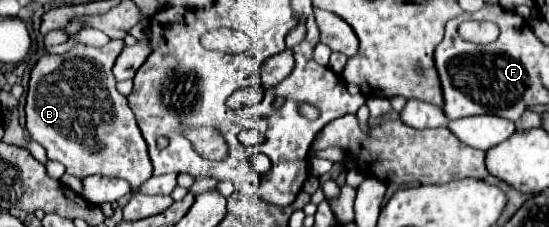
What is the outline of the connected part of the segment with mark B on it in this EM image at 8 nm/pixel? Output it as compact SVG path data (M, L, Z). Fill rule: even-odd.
M110 40L106 46L100 48L88 44L74 44L62 56L42 56L30 70L24 112L26 112L26 130L38 144L44 146L46 156L50 160L58 160L66 166L68 174L78 178L90 174L122 178L132 186L132 194L136 194L138 188L152 176L152 164L136 118L126 102L126 96L122 96L116 90L116 80L112 76L112 66L122 48L124 48L122 40Z

